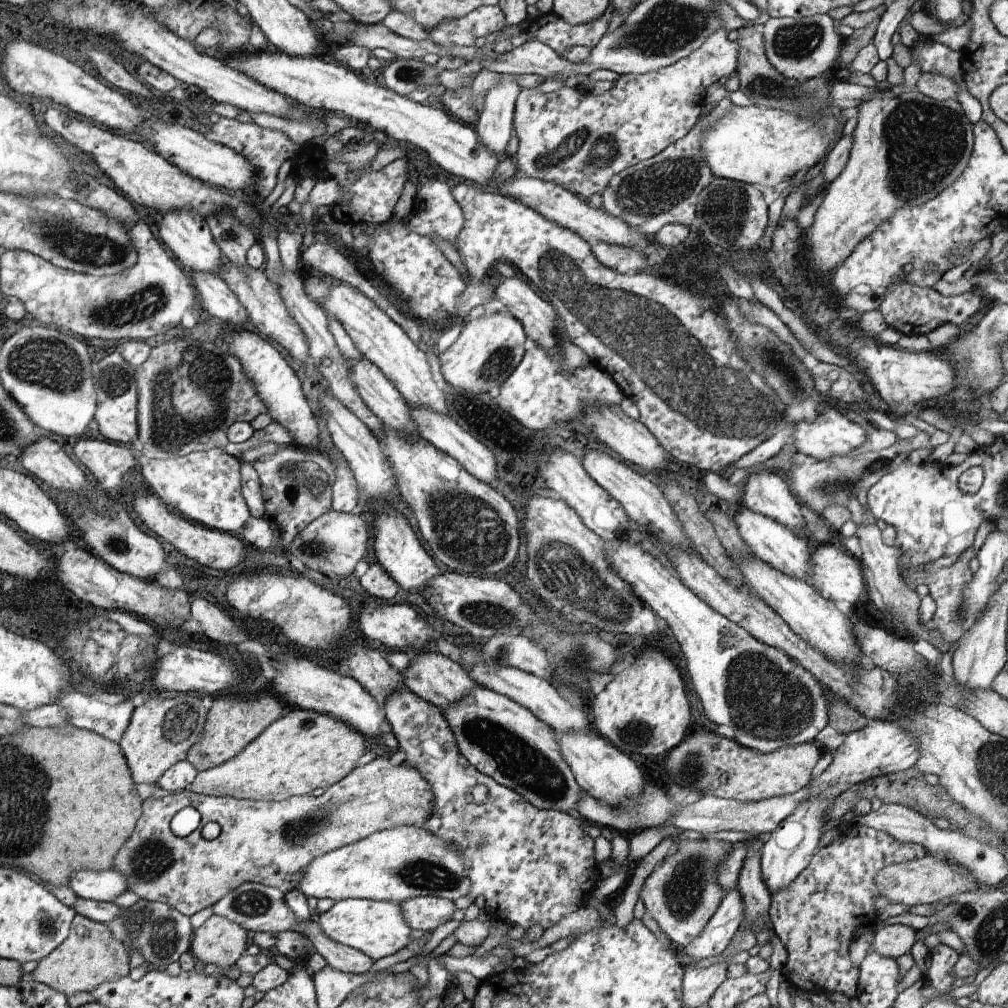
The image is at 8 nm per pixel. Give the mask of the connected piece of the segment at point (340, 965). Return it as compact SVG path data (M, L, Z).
M310 922L309 935L315 950L325 958L328 965L336 970L359 975L370 971L375 962L374 958L354 947L332 940L322 930L319 922Z

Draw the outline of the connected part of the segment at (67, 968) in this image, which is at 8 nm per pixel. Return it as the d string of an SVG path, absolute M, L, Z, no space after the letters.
M78 913L74 917L74 934L69 934L50 958L44 957L38 962L32 972L36 981L47 984L66 996L76 993L89 993L103 982L113 981L118 977L125 977L134 970L130 966L130 956L135 953L131 946L126 946L116 938L106 923L96 922L94 919Z

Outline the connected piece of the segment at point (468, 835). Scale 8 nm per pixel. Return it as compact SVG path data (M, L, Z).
M408 687L398 689L392 693L383 704L387 721L393 727L393 732L396 735L400 750L406 753L405 762L410 766L416 767L433 786L433 795L435 796L434 810L431 816L424 822L423 828L430 831L432 834L438 835L449 843L454 843L457 846L459 855L463 858L466 866L466 874L471 878L471 889L469 896L480 906L484 906L489 914L502 921L505 921L509 926L522 926L524 930L528 930L533 926L541 926L544 930L554 926L561 918L569 915L576 910L586 910L590 906L590 898L594 898L594 891L598 888L598 883L603 881L602 865L598 862L598 838L591 838L590 834L586 834L586 826L590 822L586 822L584 818L578 820L574 818L574 814L562 812L562 810L539 809L531 802L528 802L521 794L515 790L510 790L509 787L502 786L493 778L482 774L461 753L453 730L450 730L449 723L446 722L445 715L432 703L426 702L422 697L414 694Z

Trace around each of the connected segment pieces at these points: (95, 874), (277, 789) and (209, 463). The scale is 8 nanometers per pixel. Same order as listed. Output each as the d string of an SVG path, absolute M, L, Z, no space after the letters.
M116 869L79 871L70 876L71 881L68 886L82 899L112 902L129 888L127 876Z
M289 707L284 716L273 722L260 737L246 745L236 757L212 769L199 771L190 790L201 795L261 801L281 801L294 795L304 796L310 794L314 788L328 788L348 776L364 750L366 740L354 727L333 715Z
M223 448L194 451L184 458L142 460L141 473L148 482L151 492L158 495L170 509L186 515L187 519L194 519L194 522L201 522L211 529L238 534L242 526L252 517L244 497L241 460L226 453Z

